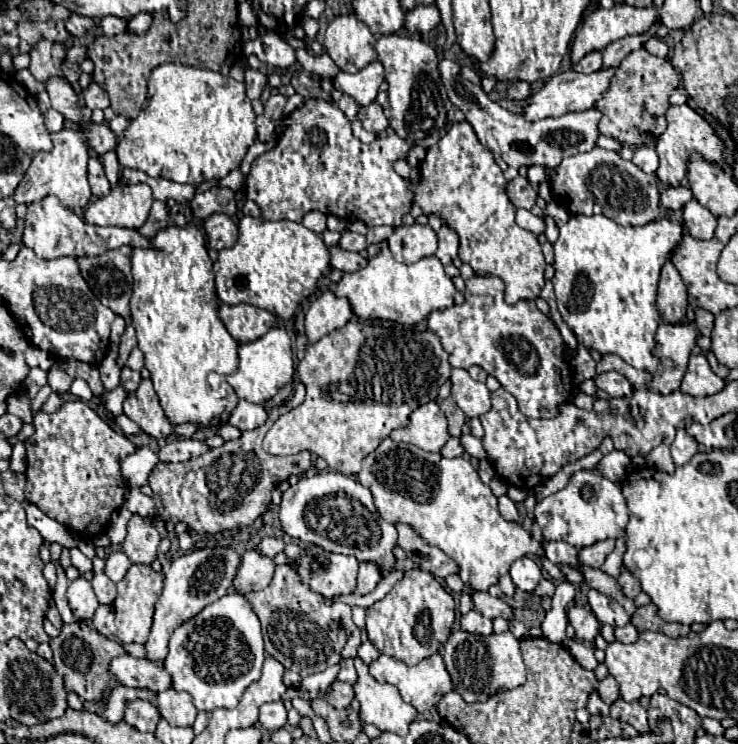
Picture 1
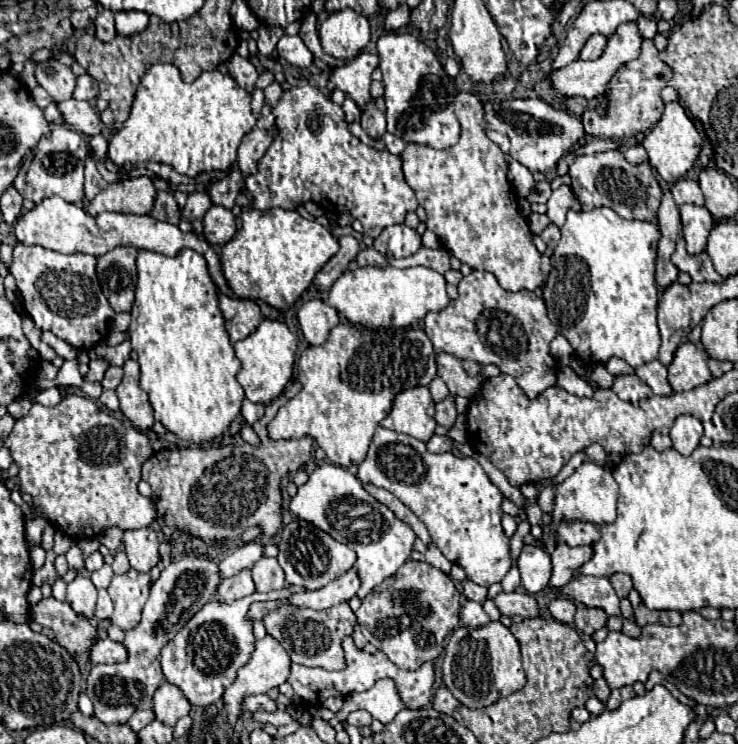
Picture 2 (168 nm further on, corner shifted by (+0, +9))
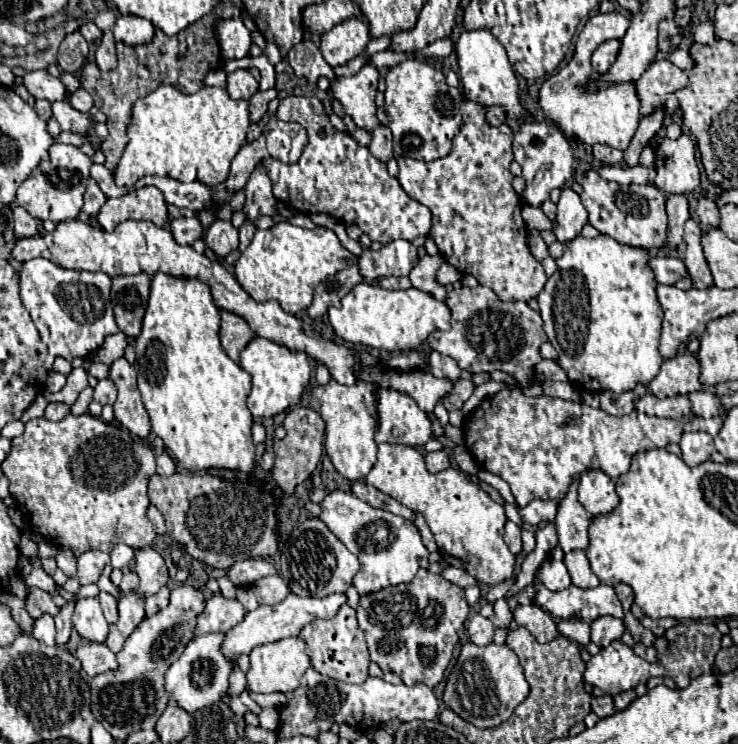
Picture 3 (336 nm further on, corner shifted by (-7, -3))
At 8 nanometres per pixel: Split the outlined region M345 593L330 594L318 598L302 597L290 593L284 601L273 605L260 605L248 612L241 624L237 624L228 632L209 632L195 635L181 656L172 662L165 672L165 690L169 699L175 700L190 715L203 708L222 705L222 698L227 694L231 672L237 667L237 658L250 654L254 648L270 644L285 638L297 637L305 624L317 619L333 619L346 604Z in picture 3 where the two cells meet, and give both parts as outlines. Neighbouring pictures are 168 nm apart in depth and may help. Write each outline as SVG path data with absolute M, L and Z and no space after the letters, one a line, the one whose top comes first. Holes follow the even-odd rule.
M290 593L284 601L273 605L260 605L255 610L248 612L241 624L237 624L228 632L225 632L222 641L222 653L227 657L240 657L243 654L250 654L254 648L270 644L285 638L297 637L305 624L310 624L317 619L333 619L340 611L340 607L346 604L345 593L330 594L329 596L318 598L315 596L302 597Z
M221 631L195 635L165 672L165 690L169 699L175 700L190 715L203 708L222 705L222 698L227 694L231 672L238 665L237 657L227 657L222 653L224 637L225 633Z

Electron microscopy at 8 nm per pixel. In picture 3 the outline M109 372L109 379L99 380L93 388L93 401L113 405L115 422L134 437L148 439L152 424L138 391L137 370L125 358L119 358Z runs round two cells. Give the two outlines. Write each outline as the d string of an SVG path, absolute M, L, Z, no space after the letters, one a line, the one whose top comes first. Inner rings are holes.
M119 358L110 365L109 372L109 379L118 390L113 405L115 422L127 428L134 437L148 439L152 424L138 391L137 370L125 358Z
M111 379L99 380L93 390L93 401L100 402L103 405L114 405L118 390Z

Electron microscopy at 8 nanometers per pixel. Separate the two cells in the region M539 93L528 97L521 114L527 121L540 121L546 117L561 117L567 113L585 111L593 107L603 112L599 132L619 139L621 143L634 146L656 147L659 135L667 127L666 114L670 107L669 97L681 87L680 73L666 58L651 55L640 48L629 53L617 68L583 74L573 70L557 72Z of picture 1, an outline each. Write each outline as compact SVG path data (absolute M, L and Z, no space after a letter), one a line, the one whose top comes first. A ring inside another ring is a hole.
M640 48L629 53L610 80L609 88L596 106L603 112L599 132L619 139L621 143L634 146L656 147L659 135L667 127L666 114L670 107L669 97L681 87L680 73L666 58L651 55Z
M616 68L595 71L595 73L583 74L573 70L557 72L549 80L543 81L545 85L539 93L537 90L528 97L527 104L523 107L521 114L527 121L540 121L546 117L561 117L567 113L585 111L596 107L600 97L609 88L610 80L614 77Z

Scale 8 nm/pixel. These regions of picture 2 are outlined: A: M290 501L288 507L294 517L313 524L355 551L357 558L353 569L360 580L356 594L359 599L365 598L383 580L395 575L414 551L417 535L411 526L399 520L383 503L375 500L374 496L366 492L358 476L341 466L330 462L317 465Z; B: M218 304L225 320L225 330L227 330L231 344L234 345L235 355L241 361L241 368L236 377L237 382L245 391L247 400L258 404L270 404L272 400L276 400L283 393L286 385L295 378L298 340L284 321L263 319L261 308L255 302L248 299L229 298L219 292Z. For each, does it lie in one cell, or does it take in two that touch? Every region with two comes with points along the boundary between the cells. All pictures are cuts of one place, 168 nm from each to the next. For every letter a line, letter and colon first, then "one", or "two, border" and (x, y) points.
A: one
B: two, border (264, 319), (251, 333), (234, 345)

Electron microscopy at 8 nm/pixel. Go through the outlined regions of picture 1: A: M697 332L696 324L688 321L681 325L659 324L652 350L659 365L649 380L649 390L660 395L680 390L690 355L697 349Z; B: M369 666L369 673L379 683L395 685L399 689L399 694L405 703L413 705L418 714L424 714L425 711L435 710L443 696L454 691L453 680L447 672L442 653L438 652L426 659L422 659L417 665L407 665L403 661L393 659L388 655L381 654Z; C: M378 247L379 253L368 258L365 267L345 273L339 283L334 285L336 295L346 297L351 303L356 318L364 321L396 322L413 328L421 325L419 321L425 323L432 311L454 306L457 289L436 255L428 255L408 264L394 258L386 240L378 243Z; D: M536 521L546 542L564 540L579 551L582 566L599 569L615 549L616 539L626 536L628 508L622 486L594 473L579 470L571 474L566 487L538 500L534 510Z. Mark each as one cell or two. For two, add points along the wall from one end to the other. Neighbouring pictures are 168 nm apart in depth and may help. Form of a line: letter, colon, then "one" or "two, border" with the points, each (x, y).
A: one
B: one
C: one
D: two, border (615, 539), (608, 537), (578, 549)

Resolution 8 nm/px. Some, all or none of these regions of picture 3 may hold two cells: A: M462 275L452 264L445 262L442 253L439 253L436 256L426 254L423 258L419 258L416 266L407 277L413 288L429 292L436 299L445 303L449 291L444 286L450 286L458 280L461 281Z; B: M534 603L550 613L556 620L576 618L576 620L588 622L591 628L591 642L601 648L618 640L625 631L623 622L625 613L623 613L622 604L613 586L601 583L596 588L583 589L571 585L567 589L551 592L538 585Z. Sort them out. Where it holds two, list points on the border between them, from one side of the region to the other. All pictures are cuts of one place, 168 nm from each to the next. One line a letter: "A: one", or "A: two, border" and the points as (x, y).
A: two, border (444, 261), (434, 274), (435, 280), (443, 286)
B: two, border (622, 619), (612, 615), (601, 615), (589, 623)

